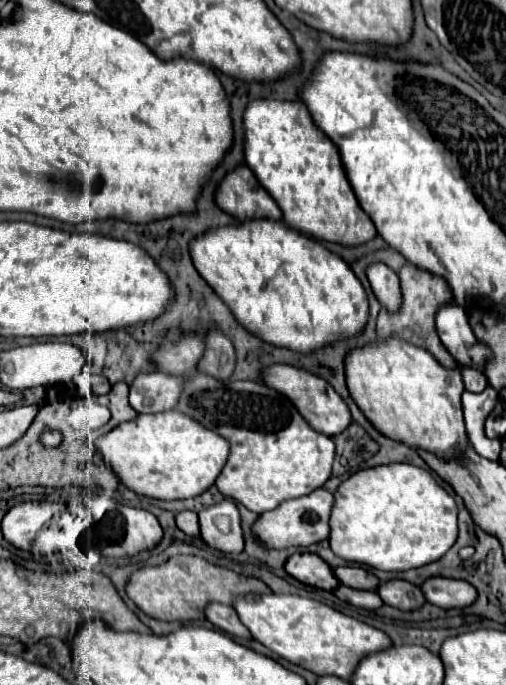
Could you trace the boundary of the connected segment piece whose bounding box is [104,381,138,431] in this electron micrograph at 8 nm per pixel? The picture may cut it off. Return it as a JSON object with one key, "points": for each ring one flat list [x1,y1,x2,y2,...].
{"points":[[116,383,114,387,112,387,112,391,106,395,106,407,110,409,110,413,112,413,112,419,108,421,108,431,110,429,114,429,116,425,120,425,120,423,124,423,124,421,132,421,132,419,136,419,136,415,138,413,134,413,134,409,130,407,130,403,128,403,128,385,126,383]]}

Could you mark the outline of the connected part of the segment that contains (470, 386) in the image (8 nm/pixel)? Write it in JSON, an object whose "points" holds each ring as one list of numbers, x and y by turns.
{"points":[[460,366,460,371,462,371,465,390,480,393,486,388,487,380,482,372,468,366]]}

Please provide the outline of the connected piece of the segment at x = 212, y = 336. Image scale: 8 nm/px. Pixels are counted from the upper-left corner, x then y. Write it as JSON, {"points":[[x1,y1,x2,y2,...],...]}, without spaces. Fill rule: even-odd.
{"points":[[216,329,204,335,204,341,206,341,206,353,200,359,198,369,216,379,230,379,236,367,236,351,232,341]]}

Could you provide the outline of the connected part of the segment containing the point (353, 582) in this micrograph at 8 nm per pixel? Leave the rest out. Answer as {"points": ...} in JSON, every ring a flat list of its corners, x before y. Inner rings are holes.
{"points":[[336,567,334,575,342,585,348,585,348,587,354,587,354,589,376,591,376,587,380,583,378,577,374,577,372,573,360,569,360,567]]}

